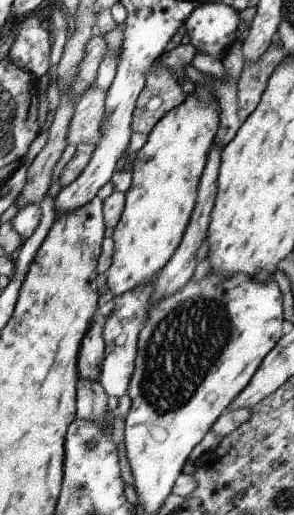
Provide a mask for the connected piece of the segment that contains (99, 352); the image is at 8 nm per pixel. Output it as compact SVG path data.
M96 322L88 328L82 338L78 354L78 371L80 377L98 380L103 361L105 360L105 341L103 338L103 322Z

